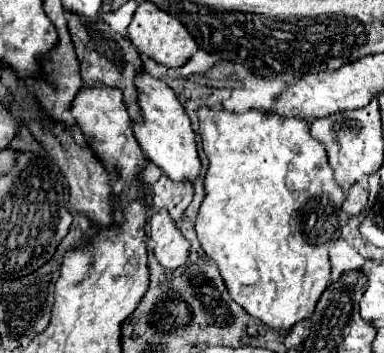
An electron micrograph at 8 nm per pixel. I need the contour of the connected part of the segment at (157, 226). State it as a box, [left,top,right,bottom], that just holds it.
[148,210,190,270]

